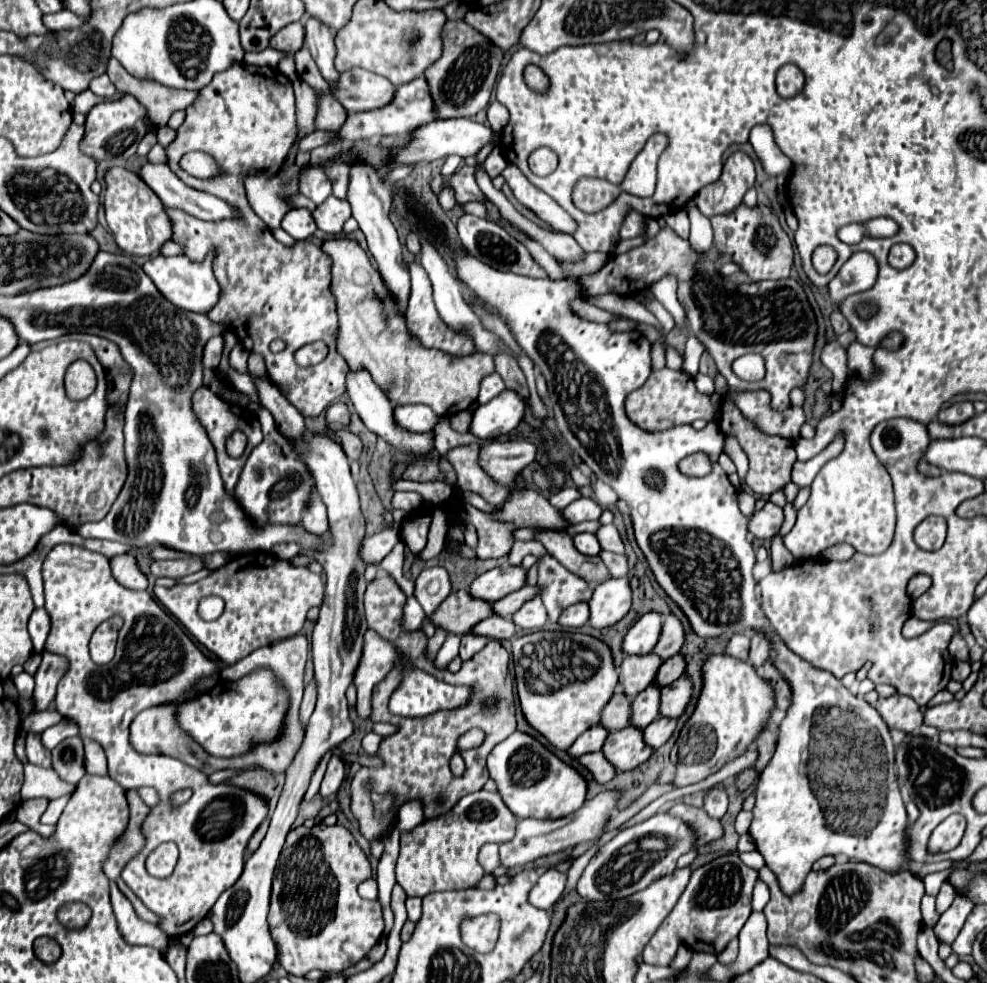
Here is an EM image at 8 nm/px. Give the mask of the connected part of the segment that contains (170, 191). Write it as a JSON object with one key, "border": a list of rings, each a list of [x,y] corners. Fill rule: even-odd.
{"border":[[[147,161],[139,167],[137,173],[167,207],[179,207],[203,221],[221,221],[235,217],[235,209],[227,201],[183,185],[167,163]]]}

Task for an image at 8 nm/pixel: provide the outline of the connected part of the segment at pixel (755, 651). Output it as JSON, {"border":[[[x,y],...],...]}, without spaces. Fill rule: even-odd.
{"border":[[[755,633],[751,641],[751,651],[749,651],[751,665],[755,669],[763,667],[763,663],[769,659],[769,651],[771,651],[771,643],[767,641],[767,637],[763,633]]]}

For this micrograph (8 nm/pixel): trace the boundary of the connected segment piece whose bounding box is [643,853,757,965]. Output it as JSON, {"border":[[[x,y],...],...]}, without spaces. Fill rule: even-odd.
{"border":[[[737,853],[723,855],[693,871],[691,881],[679,897],[677,905],[647,943],[643,961],[649,965],[669,965],[683,943],[689,945],[693,951],[719,955],[727,947],[727,943],[739,935],[741,927],[751,915],[751,893],[755,881],[757,871],[747,867]]]}

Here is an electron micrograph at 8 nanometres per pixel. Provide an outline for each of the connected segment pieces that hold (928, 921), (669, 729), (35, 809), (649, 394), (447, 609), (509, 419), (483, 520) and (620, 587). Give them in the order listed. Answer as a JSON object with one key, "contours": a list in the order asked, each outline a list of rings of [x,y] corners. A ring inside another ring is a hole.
{"contours":[[[[924,895],[921,901],[921,913],[923,923],[927,926],[933,927],[938,921],[940,915],[935,908],[936,898],[928,895]]],[[[659,717],[659,719],[655,719],[655,723],[649,723],[649,725],[643,729],[643,741],[645,741],[649,747],[659,749],[663,743],[667,743],[667,739],[671,737],[675,725],[677,725],[677,719]]],[[[35,798],[22,802],[21,807],[17,809],[17,821],[25,823],[28,828],[31,828],[30,830],[41,833],[43,837],[49,837],[49,835],[55,831],[55,827],[47,828],[47,826],[40,824],[39,822],[48,803],[49,800],[44,798]]],[[[655,369],[649,379],[635,389],[627,399],[627,417],[637,423],[643,431],[665,431],[675,425],[691,425],[695,419],[701,419],[701,393],[695,389],[693,381],[685,383],[685,371],[673,369]]],[[[453,591],[437,609],[429,615],[429,621],[435,627],[445,629],[453,635],[467,633],[481,619],[491,617],[491,603],[471,599],[469,591]]],[[[505,389],[499,397],[491,399],[485,405],[479,405],[473,411],[469,433],[479,439],[497,439],[501,435],[507,435],[521,423],[523,407],[523,399]]],[[[521,489],[521,491],[513,491],[509,497],[509,503],[503,505],[503,511],[499,513],[483,513],[471,505],[463,505],[461,509],[461,519],[471,523],[477,529],[479,535],[479,547],[477,547],[477,557],[479,559],[499,559],[503,555],[509,555],[515,537],[513,531],[521,529],[521,527],[547,527],[547,529],[561,529],[567,527],[569,523],[563,521],[563,517],[559,515],[559,509],[555,509],[553,505],[549,505],[549,501],[533,491],[533,489]]],[[[625,577],[607,579],[599,583],[589,601],[589,625],[593,629],[605,629],[615,625],[627,615],[631,607],[631,589]]]]}

